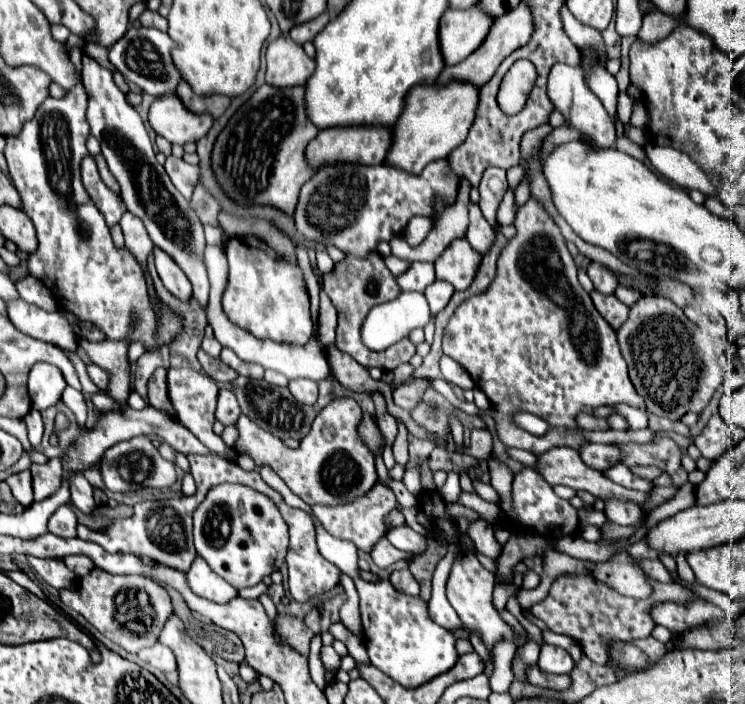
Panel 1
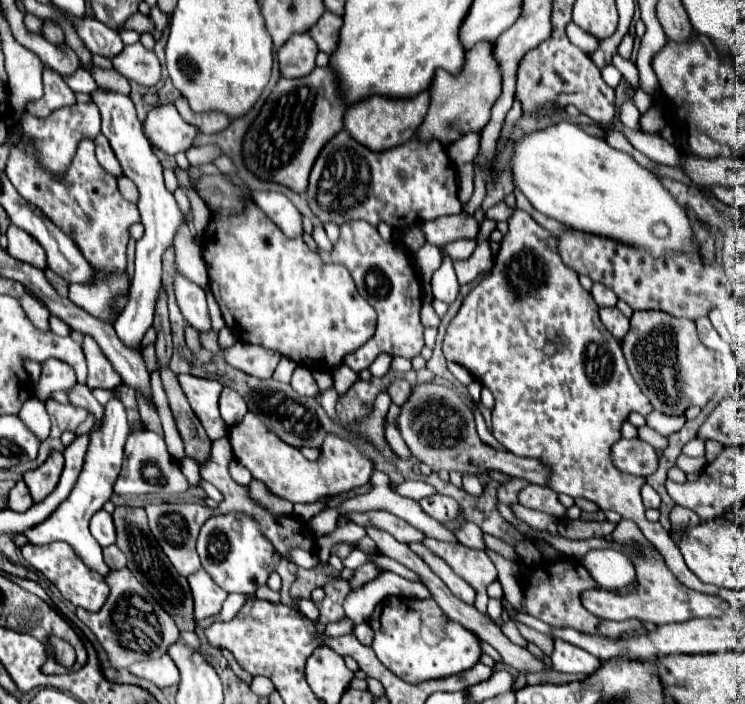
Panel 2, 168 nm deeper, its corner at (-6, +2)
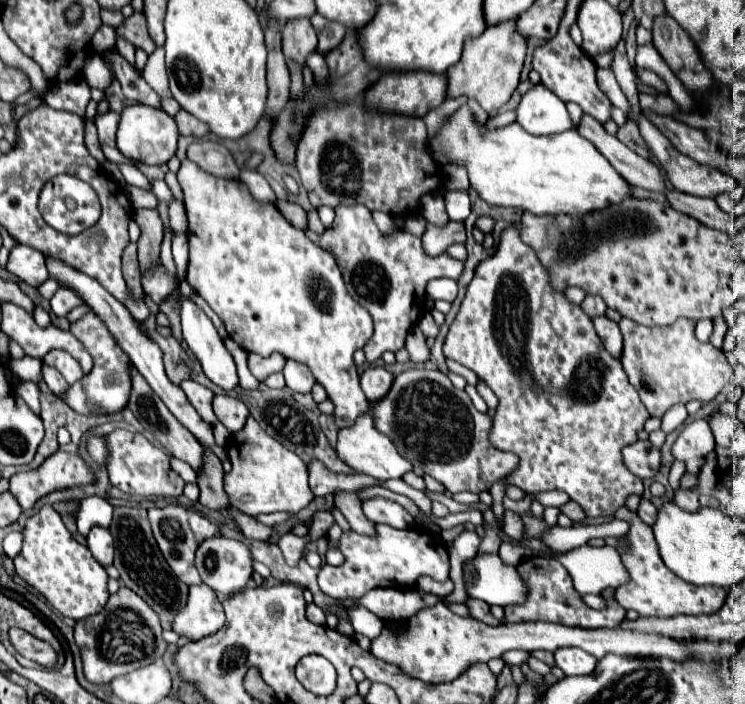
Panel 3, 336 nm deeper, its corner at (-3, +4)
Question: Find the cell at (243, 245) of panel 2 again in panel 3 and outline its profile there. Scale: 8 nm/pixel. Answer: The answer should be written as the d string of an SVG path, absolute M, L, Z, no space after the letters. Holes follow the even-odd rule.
M183 160L181 162L181 168L177 172L177 178L179 178L179 184L183 188L183 196L185 196L185 208L187 208L187 218L189 218L189 268L187 268L187 282L197 290L197 294L213 308L213 312L223 320L229 336L247 352L255 352L255 354L261 354L261 356L269 356L271 352L281 352L285 358L291 358L291 360L299 360L303 364L309 366L309 370L313 372L315 380L319 384L325 386L329 398L333 400L335 404L335 420L337 420L337 426L339 428L345 428L345 426L351 426L355 422L355 418L359 414L363 414L367 408L369 408L369 400L363 396L363 390L359 386L359 374L357 374L357 368L353 364L353 352L363 348L367 344L367 340L371 338L371 332L373 332L373 320L371 320L371 314L359 306L355 300L351 300L347 288L345 288L345 282L343 282L343 276L339 274L339 266L335 264L335 258L311 244L311 240L307 240L307 236L303 234L303 230L297 230L293 228L285 218L283 214L271 206L271 204L261 204L257 200L253 200L253 196L249 194L247 186L241 182L241 180L225 180L225 178L217 178L213 174L207 174L205 170L201 170L195 162L191 160Z

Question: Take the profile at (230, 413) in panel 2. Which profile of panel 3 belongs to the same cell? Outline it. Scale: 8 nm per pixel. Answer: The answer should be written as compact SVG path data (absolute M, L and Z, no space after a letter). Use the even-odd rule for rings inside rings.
M215 396L213 400L213 410L219 418L219 422L231 432L239 432L249 416L247 412L247 406L239 400L239 398L233 398L233 396Z

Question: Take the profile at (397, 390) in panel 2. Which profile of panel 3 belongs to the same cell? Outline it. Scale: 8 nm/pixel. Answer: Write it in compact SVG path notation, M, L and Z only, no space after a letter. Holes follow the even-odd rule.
M371 366L361 374L361 388L369 402L379 402L391 390L393 380L395 380L395 376L391 372L387 372L385 368Z

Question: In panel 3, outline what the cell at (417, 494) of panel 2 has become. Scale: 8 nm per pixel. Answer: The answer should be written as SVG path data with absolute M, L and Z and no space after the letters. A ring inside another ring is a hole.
M276 512L271 514L259 514L257 520L266 525L275 525L282 521L288 520L292 515L286 512Z

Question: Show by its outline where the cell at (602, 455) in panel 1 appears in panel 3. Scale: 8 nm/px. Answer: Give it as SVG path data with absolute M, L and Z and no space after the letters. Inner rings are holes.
M637 440L635 444L627 444L621 454L627 468L639 478L653 478L661 466L659 450L647 440Z

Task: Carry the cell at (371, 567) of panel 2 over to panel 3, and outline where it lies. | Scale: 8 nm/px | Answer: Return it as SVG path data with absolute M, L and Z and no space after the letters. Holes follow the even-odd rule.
M377 524L377 536L369 538L369 536L361 536L357 532L349 532L343 534L339 540L339 550L345 556L345 564L341 566L329 566L325 564L319 572L319 588L333 598L339 598L343 602L351 602L351 600L359 600L361 596L365 596L371 588L403 588L403 586L413 586L413 582L421 576L427 574L431 578L435 578L437 582L447 582L449 580L449 554L447 548L443 546L443 542L435 540L431 532L417 532L415 528L407 528L407 530L397 530L391 528L387 524Z

